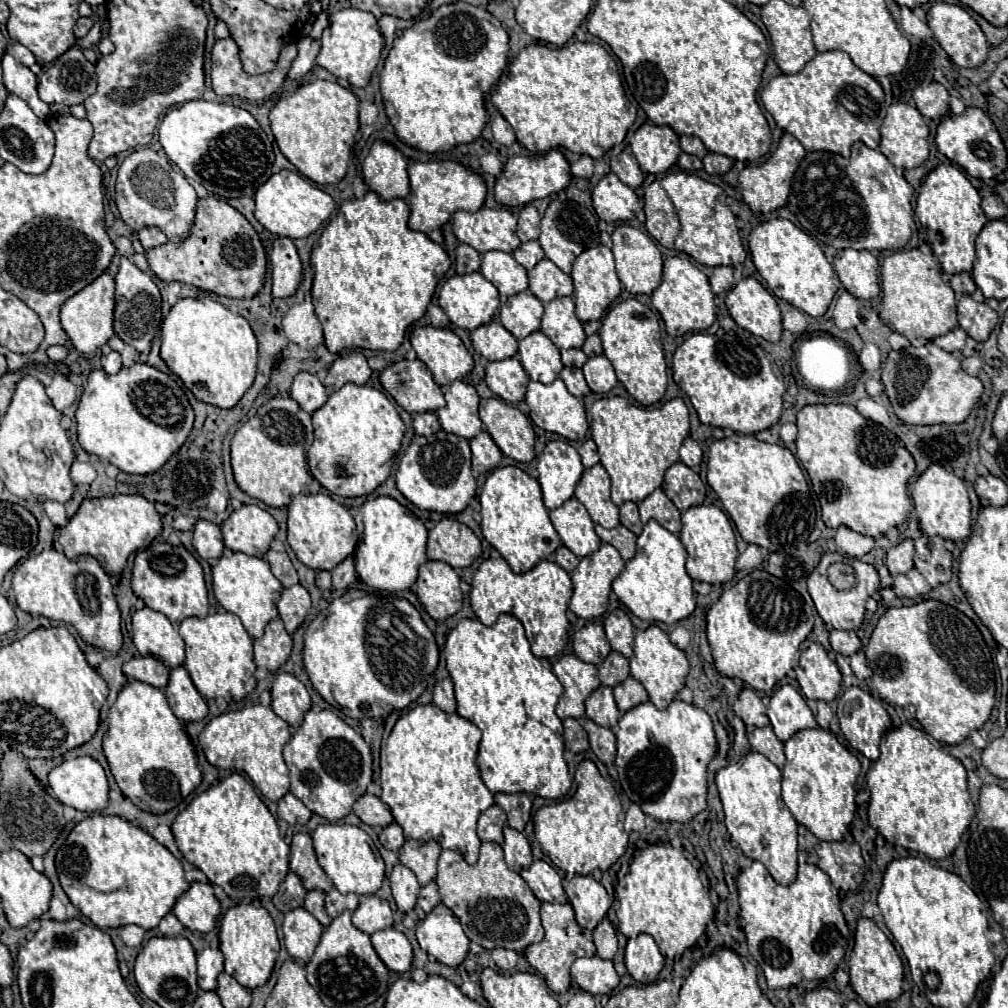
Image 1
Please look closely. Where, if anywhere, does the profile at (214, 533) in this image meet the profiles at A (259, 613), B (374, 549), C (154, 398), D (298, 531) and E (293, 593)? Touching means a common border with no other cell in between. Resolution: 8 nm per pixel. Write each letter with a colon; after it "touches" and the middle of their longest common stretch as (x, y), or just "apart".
A: touches (220, 555)
B: apart
C: apart
D: apart
E: apart

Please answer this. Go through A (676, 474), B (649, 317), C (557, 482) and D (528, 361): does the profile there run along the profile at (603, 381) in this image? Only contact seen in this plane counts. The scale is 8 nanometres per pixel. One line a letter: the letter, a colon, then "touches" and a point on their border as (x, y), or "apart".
A: apart
B: touches (612, 367)
C: apart
D: apart

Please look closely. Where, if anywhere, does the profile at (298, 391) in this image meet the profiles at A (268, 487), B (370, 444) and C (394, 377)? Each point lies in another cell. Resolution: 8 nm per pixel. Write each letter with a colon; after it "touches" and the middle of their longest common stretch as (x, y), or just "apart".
A: touches (298, 405)
B: touches (321, 406)
C: apart

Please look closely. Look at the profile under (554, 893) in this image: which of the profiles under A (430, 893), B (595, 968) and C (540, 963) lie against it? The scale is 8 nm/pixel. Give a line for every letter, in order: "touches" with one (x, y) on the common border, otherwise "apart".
A: apart
B: apart
C: touches (553, 902)

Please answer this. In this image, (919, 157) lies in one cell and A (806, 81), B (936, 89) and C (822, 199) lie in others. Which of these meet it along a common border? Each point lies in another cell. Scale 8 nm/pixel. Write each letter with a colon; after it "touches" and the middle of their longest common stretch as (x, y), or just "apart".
A: touches (880, 127)
B: touches (919, 111)
C: touches (890, 162)

